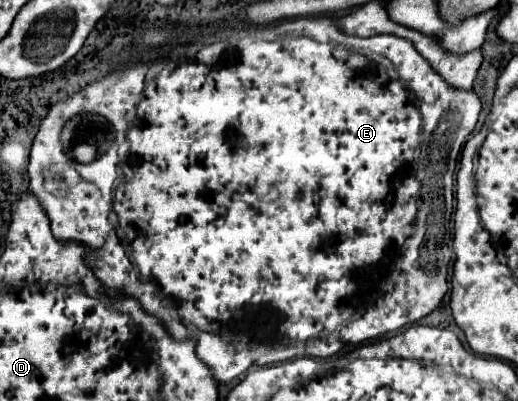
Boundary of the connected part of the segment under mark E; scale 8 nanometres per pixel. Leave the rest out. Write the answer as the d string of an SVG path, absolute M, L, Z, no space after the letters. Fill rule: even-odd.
M299 17L297 19L288 19L283 20L278 25L273 24L265 27L243 27L243 29L215 29L213 26L206 27L205 31L201 31L200 34L194 35L191 39L191 42L195 42L199 40L202 36L205 41L209 41L209 45L207 47L203 47L203 49L199 49L195 55L191 55L189 59L185 59L185 61L173 61L173 59L166 59L162 58L158 61L158 63L143 65L141 61L131 61L129 63L129 67L127 69L119 69L119 71L113 71L113 73L109 73L107 77L103 77L101 81L95 81L95 83L91 83L91 85L87 85L85 89L81 89L79 93L75 93L75 95L71 95L69 99L65 99L65 101L59 101L57 105L53 105L51 109L49 109L49 113L45 115L45 119L41 121L41 127L39 127L39 133L35 135L35 141L33 141L33 147L31 147L31 159L29 159L29 189L35 193L35 197L39 199L39 203L45 207L45 211L47 211L47 215L49 215L49 219L51 219L51 229L53 229L53 235L59 239L75 239L75 241L83 241L85 245L91 245L93 249L95 249L95 255L91 255L89 257L89 263L93 265L93 269L95 269L95 275L105 283L105 287L107 287L107 291L109 293L113 293L113 295L133 295L133 297L137 297L139 301L141 301L141 305L143 305L143 309L145 311L149 311L151 315L157 315L163 323L165 323L165 327L169 329L169 333L173 335L173 337L191 337L191 333L189 333L189 325L193 325L193 327L197 327L199 329L199 347L197 347L197 353L199 353L199 357L209 365L209 369L213 371L213 377L217 379L217 381L223 381L223 383L227 383L227 381L231 381L231 379L235 379L237 375L241 375L241 373L245 373L251 365L271 365L271 363L281 363L281 361L287 361L287 359L295 359L295 357L305 357L305 355L311 355L311 357L321 357L321 359L325 359L325 357L331 357L331 355L335 355L335 353L339 353L345 345L359 345L359 343L363 343L363 341L371 341L371 339L379 339L379 337L385 337L385 335L389 335L389 333L397 333L403 325L407 325L407 323L413 323L413 321L419 321L421 317L425 317L425 315L429 315L433 309L437 309L437 305L441 303L441 299L443 299L443 295L447 293L447 289L449 289L449 285L447 285L447 265L449 265L449 259L451 259L451 213L453 213L453 173L455 173L455 167L457 167L457 157L461 153L463 149L463 145L465 141L467 141L467 137L469 137L469 133L473 131L473 127L475 127L475 123L477 123L477 117L479 117L479 111L481 111L481 101L479 101L479 97L473 93L473 91L461 91L461 89L451 89L449 85L445 85L443 83L443 79L429 67L429 63L415 51L415 47L409 43L409 41L405 41L405 39L401 39L401 37L395 37L395 35L375 35L375 37L369 37L369 39L361 39L361 37L349 37L349 35L345 35L345 33L341 33L335 25L333 25L333 18L329 17ZM311 29L319 29L319 33L323 33L323 37L327 37L327 41L323 41L321 37L317 39L317 37L313 37L311 35ZM215 35L221 35L221 41L217 41L215 39ZM365 53L375 53L375 61L371 61L369 57L365 57ZM81 143L89 143L89 145L95 145L97 147L97 159L95 161L91 161L91 163L77 163L75 161L75 157L73 157L73 149L77 147L77 145L81 145ZM125 146L126 151L128 154L129 159L125 159L125 161L121 163L125 163L125 167L123 167L123 173L125 173L125 177L123 177L123 181L115 187L115 195L113 195L113 199L115 199L115 213L117 213L117 217L119 217L119 225L125 229L125 245L121 243L121 239L117 237L117 233L115 233L115 229L113 229L113 223L111 223L111 205L113 205L112 201L112 192L113 183L117 179L117 169L119 169L119 155L117 155L117 149L119 147ZM419 147L419 167L417 167L417 173L413 171L413 167L411 167L411 161L413 161L413 153L415 153L415 149ZM55 163L67 163L67 165L71 165L77 173L79 173L79 177L81 177L81 181L75 185L75 187L71 187L69 189L69 193L67 195L60 194L59 186L53 185L53 191L47 191L47 186L49 183L52 183L54 178L51 178L51 167L55 165ZM389 247L393 247L397 253L396 264L392 265L387 272L382 274L382 278L385 279L393 279L395 280L395 285L391 291L385 294L380 294L375 301L375 304L371 305L369 309L361 315L361 317L357 317L355 321L351 321L351 311L353 311L353 307L351 307L351 291L357 291L359 287L357 287L357 275L364 275L364 269L367 273L371 273L375 267L377 267L377 263L385 257L385 249L389 249ZM335 331L339 331L339 337L323 337L325 333L333 333L335 335Z

